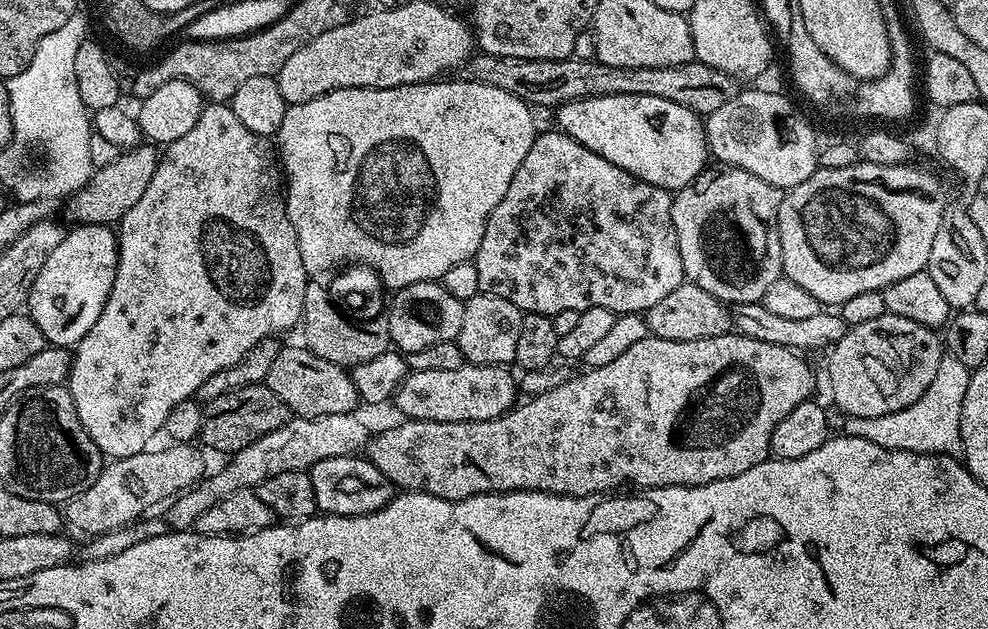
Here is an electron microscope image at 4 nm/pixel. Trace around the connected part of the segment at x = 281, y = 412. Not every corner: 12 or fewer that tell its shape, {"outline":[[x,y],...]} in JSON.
{"outline":[[267,383],[218,394],[199,443],[240,452],[290,419]]}

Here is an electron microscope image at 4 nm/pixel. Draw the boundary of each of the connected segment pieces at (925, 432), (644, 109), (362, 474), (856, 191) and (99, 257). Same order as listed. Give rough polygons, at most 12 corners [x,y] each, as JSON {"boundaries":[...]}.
{"boundaries":[[[946,354],[894,414],[846,416],[843,435],[959,457],[971,371]],[[606,94],[555,109],[559,131],[673,194],[710,160],[700,113]],[[363,455],[310,469],[329,516],[361,516],[391,502],[394,485]],[[912,162],[787,189],[782,272],[839,306],[925,271],[946,200]],[[65,231],[26,312],[49,345],[98,322],[116,273],[117,233]]]}

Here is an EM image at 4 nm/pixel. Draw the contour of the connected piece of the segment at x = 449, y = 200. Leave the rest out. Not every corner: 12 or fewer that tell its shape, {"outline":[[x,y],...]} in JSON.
{"outline":[[440,78],[289,106],[304,269],[472,260],[533,109]]}

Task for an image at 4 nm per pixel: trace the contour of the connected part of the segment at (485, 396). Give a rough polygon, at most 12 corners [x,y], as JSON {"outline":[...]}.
{"outline":[[507,367],[409,371],[401,417],[493,420],[514,407]]}

